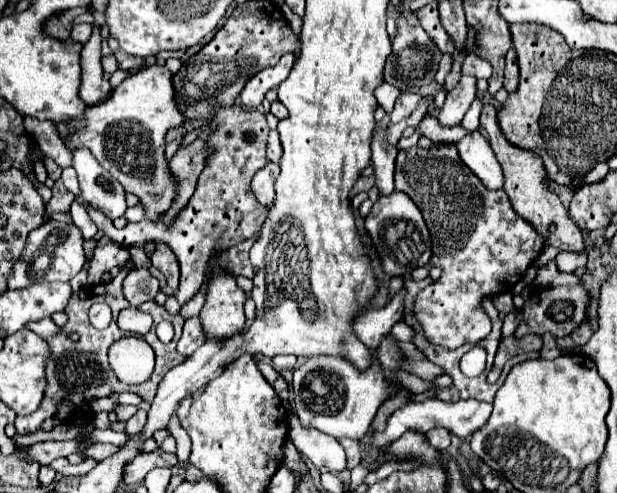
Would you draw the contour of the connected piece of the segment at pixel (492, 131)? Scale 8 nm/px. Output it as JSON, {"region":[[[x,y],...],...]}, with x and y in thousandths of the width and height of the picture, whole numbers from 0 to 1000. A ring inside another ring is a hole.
{"region":[[[784,211],[778,252],[791,268],[791,276],[797,280],[797,304],[801,304],[801,312],[817,345],[817,389],[823,394],[833,426],[846,442],[853,442],[882,483],[888,483],[891,499],[901,499],[908,507],[943,511],[947,507],[943,471],[927,446],[921,446],[921,430],[911,418],[904,394],[885,369],[885,345],[878,345],[878,320],[872,320],[869,312],[859,312],[856,304],[840,304],[836,296],[827,296],[827,288],[820,288],[820,276],[814,272],[814,264],[807,264],[807,219],[804,215]],[[891,454],[901,454],[898,475],[888,475]]]}

